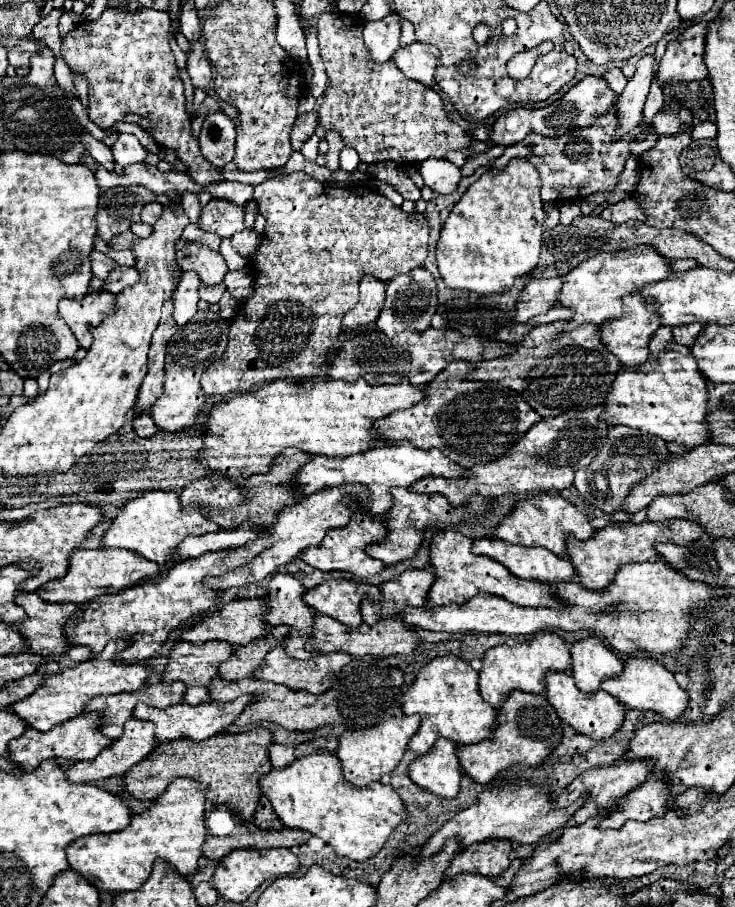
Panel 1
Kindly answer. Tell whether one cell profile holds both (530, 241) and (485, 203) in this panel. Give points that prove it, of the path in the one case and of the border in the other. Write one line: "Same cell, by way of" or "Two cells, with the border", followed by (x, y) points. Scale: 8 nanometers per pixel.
Same cell, by way of (527, 233), (501, 225)

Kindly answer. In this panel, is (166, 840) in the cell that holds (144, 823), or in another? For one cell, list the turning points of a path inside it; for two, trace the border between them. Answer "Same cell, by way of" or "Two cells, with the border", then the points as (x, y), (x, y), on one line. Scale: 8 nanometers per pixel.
Same cell, by way of (154, 835)

